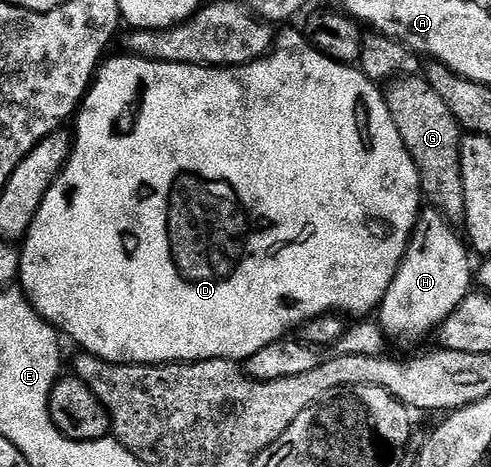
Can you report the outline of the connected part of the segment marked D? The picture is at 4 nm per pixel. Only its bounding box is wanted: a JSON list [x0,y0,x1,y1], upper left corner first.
[17,29,424,365]

